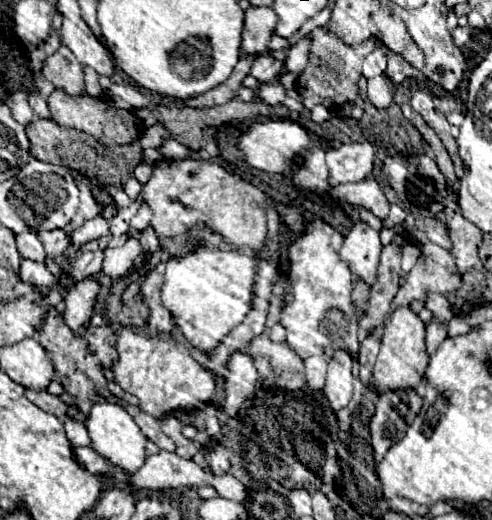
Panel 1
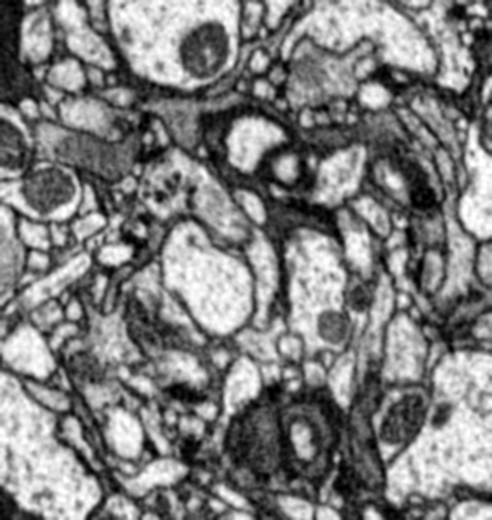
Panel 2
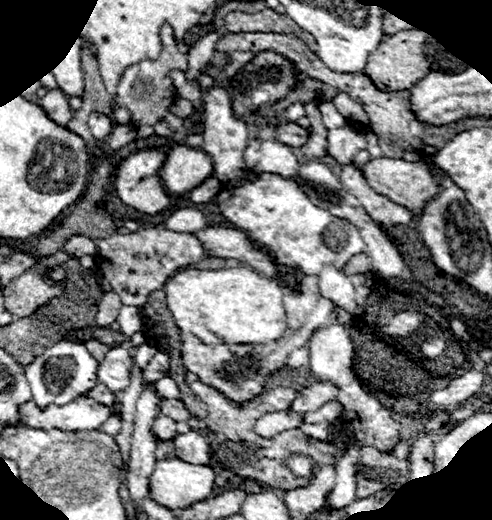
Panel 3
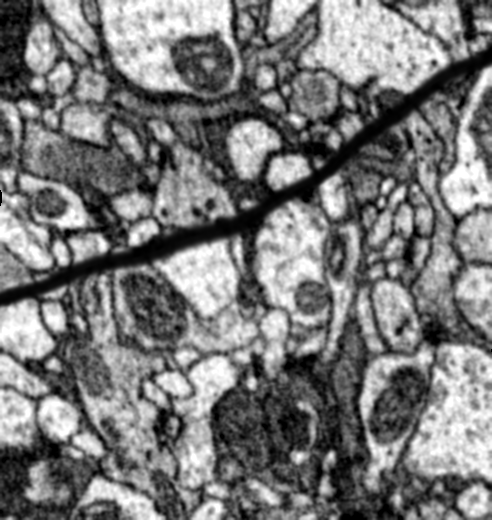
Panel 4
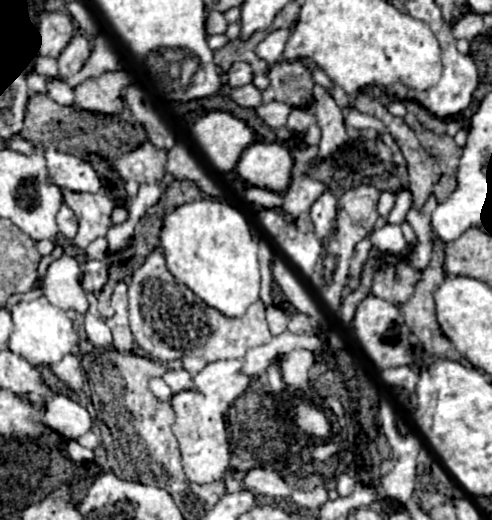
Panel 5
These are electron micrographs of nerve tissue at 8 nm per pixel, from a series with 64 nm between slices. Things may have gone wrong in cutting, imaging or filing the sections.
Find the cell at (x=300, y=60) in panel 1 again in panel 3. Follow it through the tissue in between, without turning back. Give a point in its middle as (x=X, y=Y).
(x=123, y=22)

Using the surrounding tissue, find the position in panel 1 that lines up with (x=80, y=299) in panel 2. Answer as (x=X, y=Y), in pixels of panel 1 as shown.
(x=77, y=309)

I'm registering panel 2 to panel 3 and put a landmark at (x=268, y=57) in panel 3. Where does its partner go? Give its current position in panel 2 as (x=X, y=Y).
(x=421, y=159)

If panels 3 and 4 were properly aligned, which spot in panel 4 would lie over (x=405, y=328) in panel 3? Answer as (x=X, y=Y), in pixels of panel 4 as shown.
(x=294, y=415)

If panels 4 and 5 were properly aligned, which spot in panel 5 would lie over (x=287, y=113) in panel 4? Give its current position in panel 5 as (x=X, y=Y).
(x=264, y=108)

